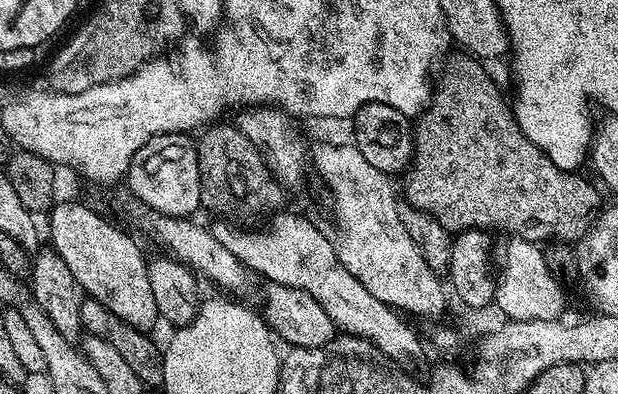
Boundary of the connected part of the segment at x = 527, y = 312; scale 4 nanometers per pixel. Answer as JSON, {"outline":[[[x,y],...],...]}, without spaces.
{"outline":[[[518,237],[508,238],[503,251],[503,268],[498,268],[494,306],[507,314],[508,320],[557,319],[563,311],[563,287],[557,275],[550,271],[544,248]]]}

